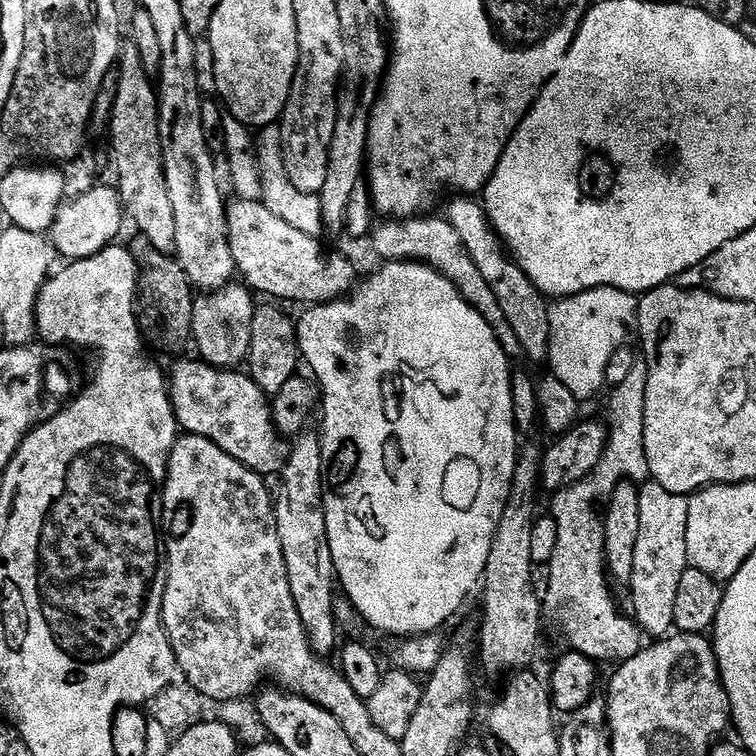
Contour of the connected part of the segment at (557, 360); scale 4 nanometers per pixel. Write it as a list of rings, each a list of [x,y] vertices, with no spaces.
[[[595,288],[577,296],[557,299],[548,309],[550,342],[546,361],[551,375],[559,379],[580,402],[596,396],[605,387],[604,375],[610,358],[629,343],[628,331],[636,323],[638,300],[617,288]]]

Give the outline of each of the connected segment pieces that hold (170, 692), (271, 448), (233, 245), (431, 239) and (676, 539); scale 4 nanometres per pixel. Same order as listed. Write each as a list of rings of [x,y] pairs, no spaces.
[[[177,676],[146,705],[149,717],[157,721],[169,736],[181,736],[186,730],[198,724],[218,723],[226,724],[236,734],[236,739],[245,747],[262,745],[269,739],[265,723],[256,712],[255,705],[249,699],[243,700],[218,700],[212,699],[194,690],[188,680]]]
[[[191,359],[176,362],[181,364],[173,366],[172,376],[170,372],[170,395],[177,425],[185,433],[214,442],[230,458],[262,477],[283,473],[290,444],[276,431],[272,406],[265,392],[243,371],[211,368],[199,359]]]
[[[233,199],[227,205],[228,209],[228,237],[230,238],[230,254],[234,254],[236,271],[239,279],[253,293],[261,292],[264,298],[271,298],[276,302],[289,300],[299,306],[315,306],[317,304],[330,304],[334,300],[347,297],[358,280],[356,268],[339,254],[327,256],[319,239],[314,236],[302,234],[272,214],[260,200]]]
[[[415,216],[411,218],[393,219],[381,221],[370,237],[374,242],[374,249],[381,258],[381,261],[391,262],[393,260],[406,260],[409,262],[428,264],[432,269],[438,270],[440,274],[451,282],[459,293],[462,294],[471,306],[482,314],[490,330],[494,332],[494,338],[502,346],[503,353],[506,354],[510,362],[522,360],[525,355],[522,344],[515,337],[514,330],[510,327],[510,322],[506,319],[506,314],[502,311],[502,306],[498,303],[498,298],[494,297],[494,292],[490,290],[489,284],[478,271],[478,266],[470,257],[469,251],[462,243],[462,238],[454,226],[444,219],[426,218],[427,216]]]
[[[648,482],[640,488],[640,513],[638,514],[638,546],[634,546],[634,574],[630,581],[634,619],[643,635],[664,638],[674,628],[674,597],[678,582],[688,569],[686,554],[686,518],[688,497],[679,496],[666,486]]]

